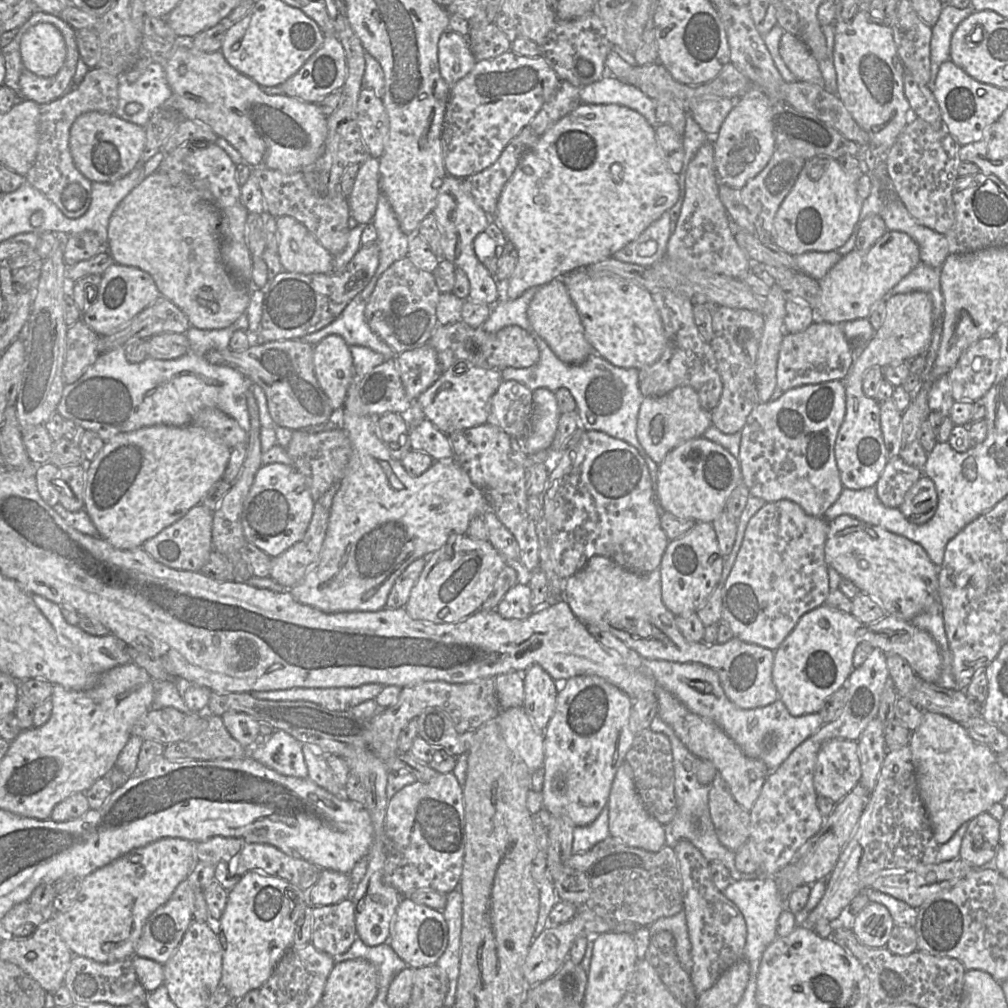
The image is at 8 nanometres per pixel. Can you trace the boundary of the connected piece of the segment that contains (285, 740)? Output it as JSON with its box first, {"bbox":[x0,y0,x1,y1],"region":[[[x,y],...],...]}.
{"bbox":[248,730,308,778],"region":[[[274,730],[263,745],[252,748],[248,755],[281,775],[308,778],[302,743],[283,730]]]}

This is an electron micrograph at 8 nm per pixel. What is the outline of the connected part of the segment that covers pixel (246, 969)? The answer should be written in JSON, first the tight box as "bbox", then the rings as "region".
{"bbox":[214,872,310,1001],"region":[[[261,872],[245,873],[228,891],[224,912],[219,921],[214,922],[214,925],[222,945],[221,985],[227,988],[234,1001],[241,999],[251,990],[260,989],[269,979],[278,962],[291,948],[296,922],[307,905],[310,905],[307,900],[307,892],[286,880]]]}

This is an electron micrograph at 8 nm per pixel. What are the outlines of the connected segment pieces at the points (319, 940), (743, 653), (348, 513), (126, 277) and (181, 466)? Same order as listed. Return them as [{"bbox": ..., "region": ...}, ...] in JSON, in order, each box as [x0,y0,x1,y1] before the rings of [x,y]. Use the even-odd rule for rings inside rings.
[{"bbox":[311,898,356,956],"region":[[[350,898],[312,908],[311,943],[330,956],[346,952],[356,939],[354,904]]]},{"bbox":[563,556,779,709],"region":[[[593,556],[575,575],[565,579],[563,599],[574,615],[586,625],[596,625],[634,649],[641,657],[651,660],[666,660],[679,663],[700,663],[716,671],[726,697],[742,709],[763,707],[775,702],[779,696],[772,679],[774,651],[760,645],[732,638],[724,644],[705,644],[687,641],[676,625],[676,616],[662,601],[659,569],[647,574],[631,572],[605,556]]]},{"bbox":[285,406,489,613],"region":[[[345,406],[338,412],[338,416],[339,426],[345,430],[351,441],[352,455],[333,497],[319,557],[301,582],[285,590],[289,590],[297,602],[325,613],[378,611],[386,607],[393,584],[413,561],[419,558],[427,560],[433,552],[446,545],[452,534],[467,535],[471,519],[483,516],[489,510],[489,503],[484,492],[472,483],[468,473],[455,458],[434,461],[422,475],[412,477],[401,462],[389,454],[380,439],[373,416],[357,415]],[[382,462],[389,464],[403,484],[402,489],[396,490],[390,485]]]},{"bbox":[82,264,160,336],"region":[[[112,264],[102,275],[97,301],[83,314],[82,319],[98,335],[105,336],[127,325],[160,296],[153,277],[133,266]]]},{"bbox":[84,424,231,550],"region":[[[191,424],[175,427],[154,425],[119,433],[106,441],[91,463],[86,463],[84,510],[99,536],[113,547],[132,550],[181,519],[191,508],[201,504],[211,487],[222,479],[231,448],[214,440],[203,428]]]}]

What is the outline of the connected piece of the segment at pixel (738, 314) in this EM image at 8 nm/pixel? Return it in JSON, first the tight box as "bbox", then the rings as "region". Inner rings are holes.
{"bbox":[709,306,764,434],"region":[[[728,306],[712,307],[713,338],[709,343],[714,351],[723,389],[718,404],[711,410],[712,425],[726,434],[733,434],[744,427],[751,411],[760,403],[756,384],[756,359],[764,329],[762,313]]]}

